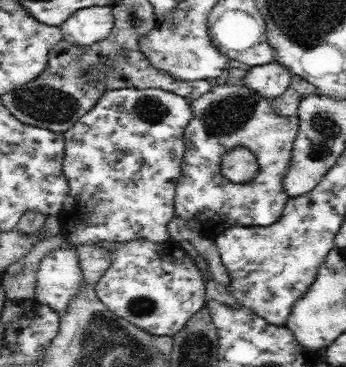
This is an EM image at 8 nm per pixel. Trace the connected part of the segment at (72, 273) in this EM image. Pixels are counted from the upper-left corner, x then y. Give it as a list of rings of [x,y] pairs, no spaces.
[[[76,247],[55,248],[41,260],[35,280],[35,298],[61,316],[83,279]]]

